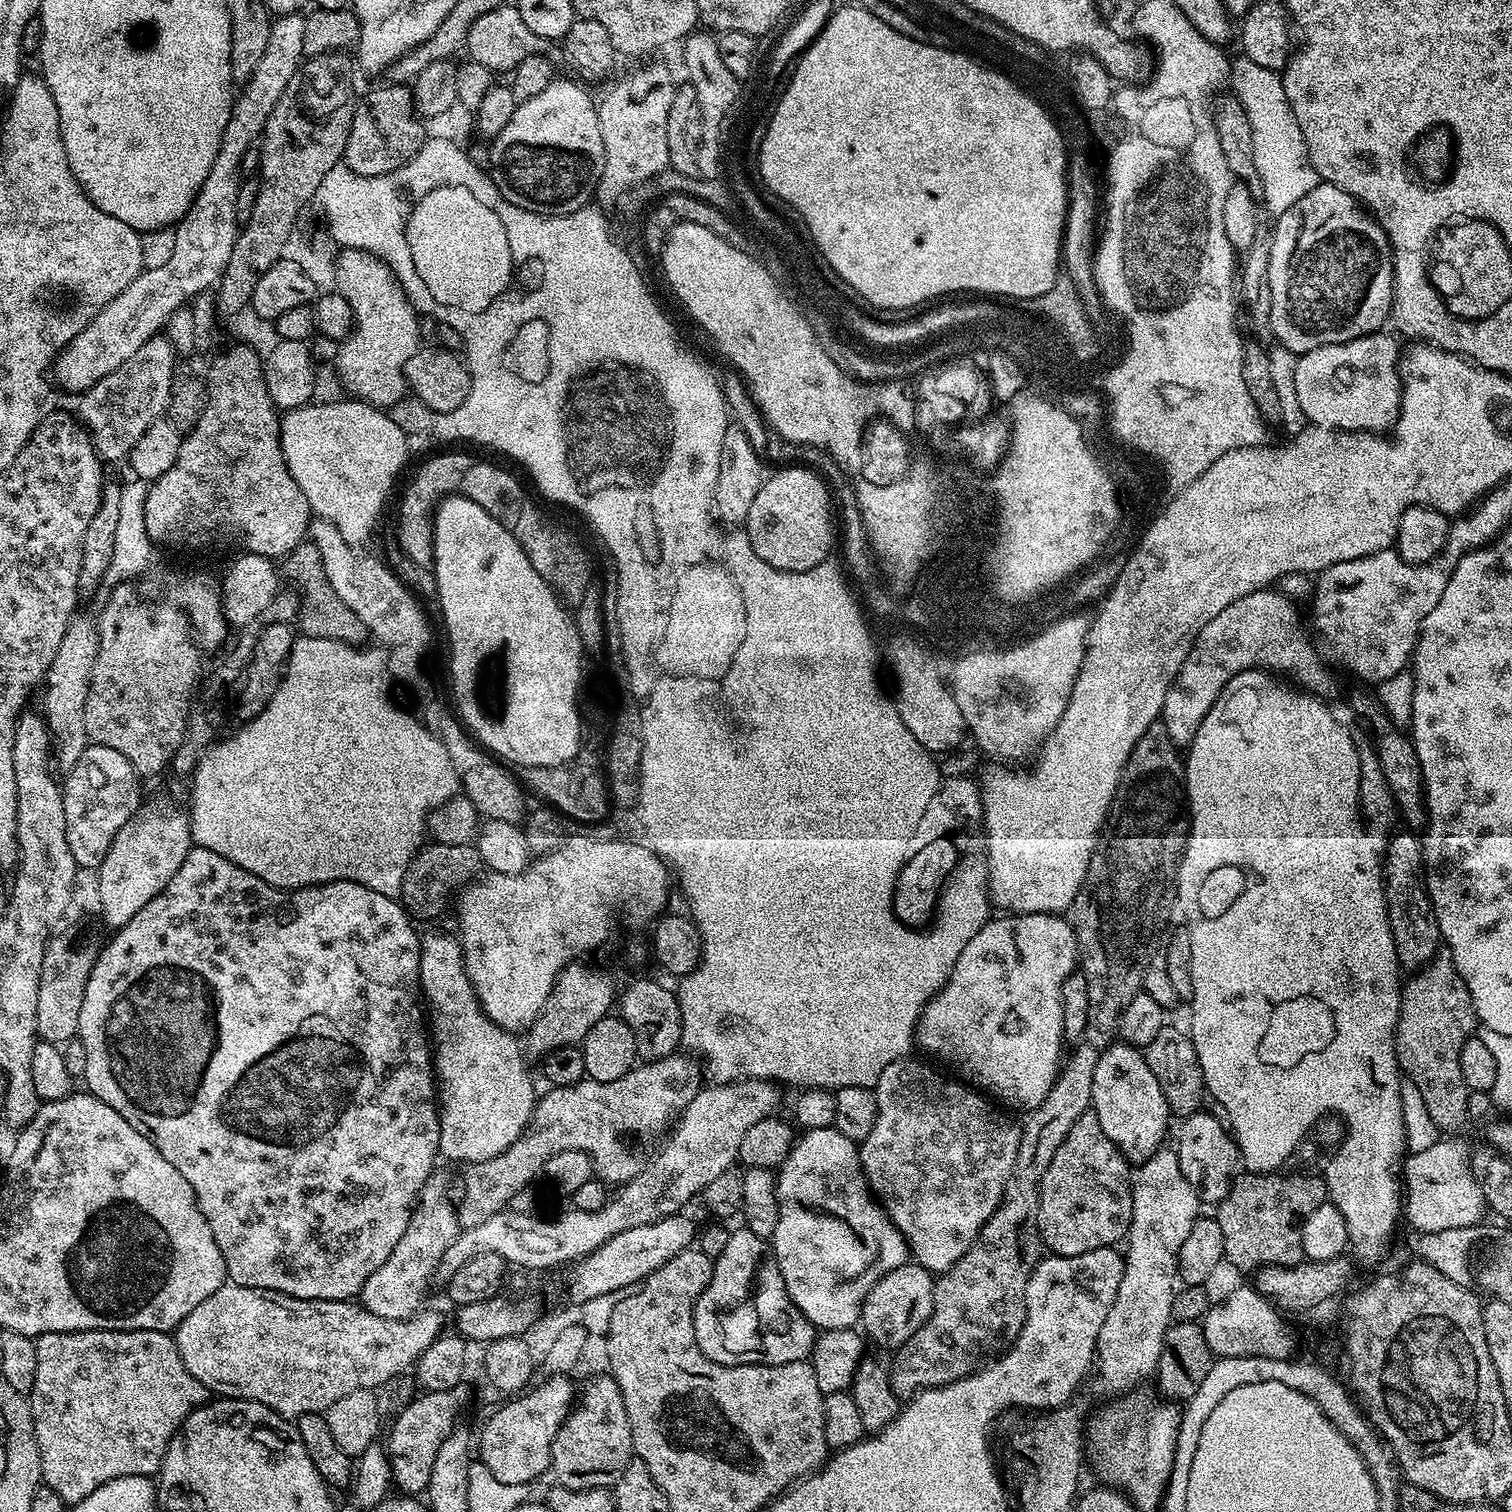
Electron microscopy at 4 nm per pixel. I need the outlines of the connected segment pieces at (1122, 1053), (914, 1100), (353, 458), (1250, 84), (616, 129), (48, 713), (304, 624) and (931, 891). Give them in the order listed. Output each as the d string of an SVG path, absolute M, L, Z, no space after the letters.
M1113 1042L1100 1053L1098 1066L1094 1066L1091 1111L1102 1125L1102 1134L1133 1165L1143 1164L1167 1141L1170 1109L1166 1094L1162 1094L1154 1070L1150 1070L1143 1051L1135 1044Z
M905 1058L890 1062L890 1066L886 1066L886 1070L882 1070L882 1074L874 1086L876 1093L874 1130L870 1130L870 1134L866 1134L866 1138L859 1141L860 1167L863 1168L864 1176L867 1177L869 1187L877 1201L882 1205L884 1211L888 1213L888 1219L902 1233L904 1239L908 1241L915 1263L921 1264L921 1266L933 1274L939 1274L948 1272L972 1249L973 1242L980 1236L982 1226L991 1218L994 1210L1000 1204L1004 1187L1010 1178L1010 1170L1014 1170L1014 1158L1018 1158L1021 1125L1019 1123L1012 1124L1011 1118L1003 1116L999 1112L1001 1109L987 1095L977 1091L975 1087L969 1086L959 1079L956 1079L957 1081L951 1080L950 1077L943 1076L940 1072L935 1072L930 1065L923 1064L920 1060L912 1059Z
M343 398L344 400L332 400L329 404L316 404L317 402L309 402L303 408L294 408L283 413L280 421L280 449L284 455L286 466L290 470L290 474L294 478L294 482L298 482L298 486L302 490L302 494L306 494L306 502L312 507L313 513L319 519L329 520L338 530L338 534L342 534L342 538L346 538L348 544L364 546L368 540L368 535L376 528L376 523L380 520L380 511L384 508L384 503L388 500L388 495L392 492L392 487L396 484L396 479L400 476L400 471L404 468L404 463L408 460L408 436L388 417L387 411L381 410L375 404L366 404L363 400L355 398Z
M1240 54L1237 60L1231 61L1228 80L1242 110L1246 110L1246 118L1250 118L1254 166L1258 170L1258 178L1262 178L1263 207L1268 207L1273 217L1281 216L1294 206L1294 202L1298 202L1298 198L1306 198L1306 194L1310 194L1318 183L1306 138L1302 138L1302 126L1298 126L1294 110L1290 110L1290 98L1286 98L1284 77L1280 72L1266 70L1266 66L1258 66L1258 62L1250 62L1250 58Z
M648 84L644 86L644 90L636 90L636 88L624 88L624 90L613 90L611 87L605 91L604 97L599 97L598 107L596 113L598 114L598 130L602 130L602 146L604 147L604 169L600 175L600 187L598 189L599 199L609 200L615 202L624 190L630 190L632 187L638 187L640 183L646 182L648 179L654 178L659 172L669 167L667 156L667 142L666 142L666 122L670 113L670 104L674 99L675 90L664 90L664 84Z
M73 615L66 634L58 645L58 654L54 654L54 662L50 662L46 677L48 689L44 692L44 708L42 707L42 715L50 733L50 744L54 749L55 763L57 760L64 770L73 768L90 743L84 725L84 707L88 697L88 679L92 677L92 667L100 649L97 625L93 621L91 624L86 617L80 615Z
M314 542L299 544L293 552L288 553L282 560L282 576L288 580L296 580L295 587L299 589L300 613L298 625L300 632L314 638L330 638L331 640L345 640L348 644L363 645L369 639L368 627L334 594L334 586L326 578L326 570L322 570L322 554L318 554L318 546Z
M923 817L914 818L912 835L908 836L908 845L904 847L901 864L890 881L888 891L888 908L896 908L900 912L900 920L904 924L924 924L928 920L928 908L932 908L932 896L936 896L936 884L940 884L940 876L952 868L952 844L948 836L944 836L944 828L936 832L936 828L927 828Z

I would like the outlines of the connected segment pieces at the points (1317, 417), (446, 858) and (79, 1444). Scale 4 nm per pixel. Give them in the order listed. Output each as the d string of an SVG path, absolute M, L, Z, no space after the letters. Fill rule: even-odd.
M1378 331L1360 336L1357 340L1347 340L1344 344L1331 345L1331 352L1332 360L1298 359L1294 391L1300 396L1301 406L1308 420L1322 428L1343 428L1349 432L1384 432L1391 429L1400 413L1402 381L1399 365L1402 348L1386 332Z
M428 842L421 847L413 860L406 866L404 881L400 887L399 899L409 916L420 920L432 920L444 911L449 911L448 896L468 887L482 872L480 852L471 843L464 845L444 845Z
M47 1332L35 1337L35 1342L38 1370L34 1374L30 1403L40 1451L40 1475L43 1483L55 1490L68 1506L82 1502L98 1486L120 1476L155 1477L155 1472L161 1471L174 1433L210 1396L202 1382L186 1370L175 1339L166 1332Z

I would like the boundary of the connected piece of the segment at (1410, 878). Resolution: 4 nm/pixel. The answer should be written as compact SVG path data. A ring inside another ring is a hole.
M1403 831L1389 842L1388 850L1384 852L1384 896L1387 898L1388 921L1391 924L1396 957L1401 967L1418 970L1437 955L1442 937L1437 918L1433 914L1432 899L1429 898L1421 839L1411 831Z

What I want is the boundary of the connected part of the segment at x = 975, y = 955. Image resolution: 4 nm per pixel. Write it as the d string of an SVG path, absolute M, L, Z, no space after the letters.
M1025 912L1023 914L1004 914L1001 917L1001 920L996 920L997 918L989 919L988 924L982 926L982 930L978 930L978 934L974 934L974 938L970 938L970 942L966 942L962 954L957 955L958 962L954 966L950 978L945 982L943 988L925 1004L924 1012L921 1014L918 1023L916 1023L914 1040L919 1047L921 1044L930 1055L937 1056L938 1059L945 1060L946 1063L960 1068L961 1074L959 1073L959 1075L969 1085L983 1090L989 1097L999 1101L1001 1105L1009 1104L1012 1108L1031 1110L1043 1102L1046 1094L1050 1094L1050 1090L1054 1086L1054 1082L1062 1067L1060 1047L1065 1047L1066 1044L1064 1038L1064 1019L1062 1018L1062 982L1066 982L1066 978L1071 972L1077 971L1080 943L1076 939L1075 928L1060 914Z

